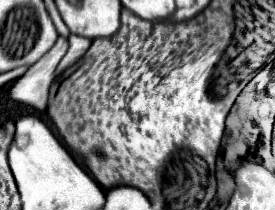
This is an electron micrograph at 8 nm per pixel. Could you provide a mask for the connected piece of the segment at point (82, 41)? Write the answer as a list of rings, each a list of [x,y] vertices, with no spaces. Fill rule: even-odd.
[[[70,34],[70,48],[68,48],[68,52],[66,52],[66,56],[60,60],[60,64],[58,64],[58,70],[60,70],[60,74],[66,70],[66,68],[70,68],[70,66],[74,66],[84,54],[86,54],[86,50],[90,48],[90,40],[88,38],[84,38],[84,36],[76,36],[76,34]]]

